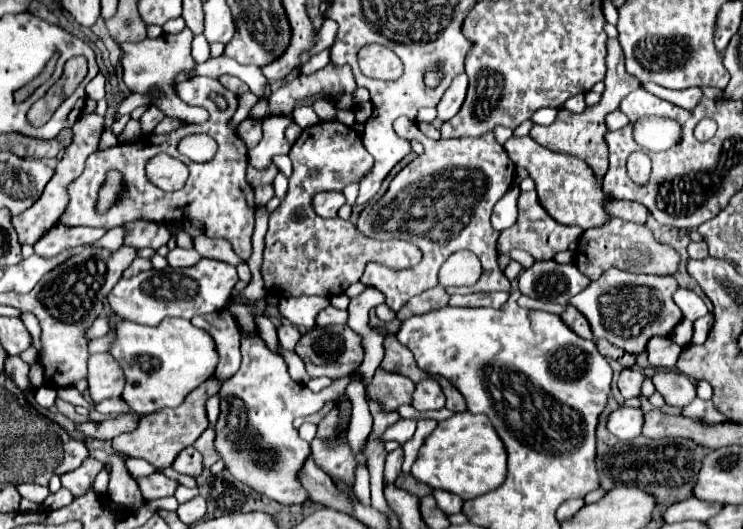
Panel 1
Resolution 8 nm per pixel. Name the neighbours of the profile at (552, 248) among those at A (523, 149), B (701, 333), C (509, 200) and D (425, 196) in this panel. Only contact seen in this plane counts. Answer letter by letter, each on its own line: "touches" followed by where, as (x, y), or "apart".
A: touches (551, 216)
B: apart
C: touches (517, 214)
D: touches (496, 244)

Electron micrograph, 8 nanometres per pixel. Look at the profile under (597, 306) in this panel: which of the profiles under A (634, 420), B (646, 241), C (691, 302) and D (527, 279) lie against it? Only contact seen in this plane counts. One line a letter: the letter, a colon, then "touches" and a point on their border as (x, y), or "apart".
A: apart
B: touches (632, 272)
C: touches (677, 304)
D: touches (579, 292)

